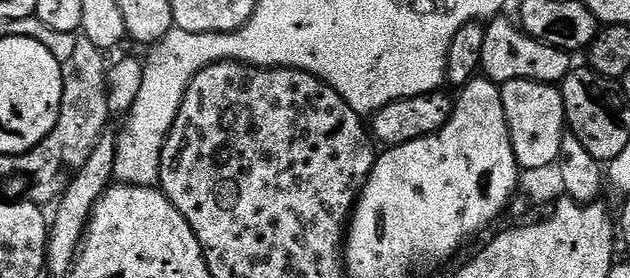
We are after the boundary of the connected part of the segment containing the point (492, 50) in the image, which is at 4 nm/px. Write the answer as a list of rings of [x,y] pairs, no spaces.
[[[495,18],[485,27],[485,46],[481,49],[481,72],[486,79],[502,86],[510,80],[536,80],[542,84],[558,85],[573,67],[572,53],[563,52],[528,36],[518,23]]]

